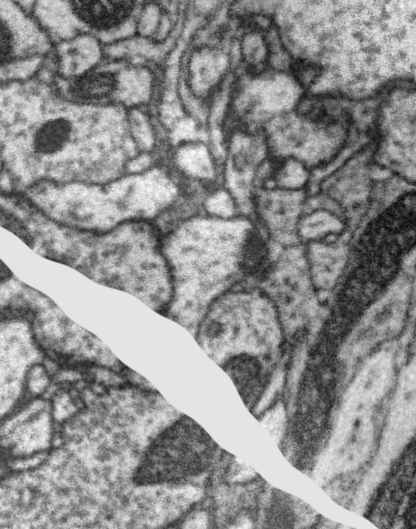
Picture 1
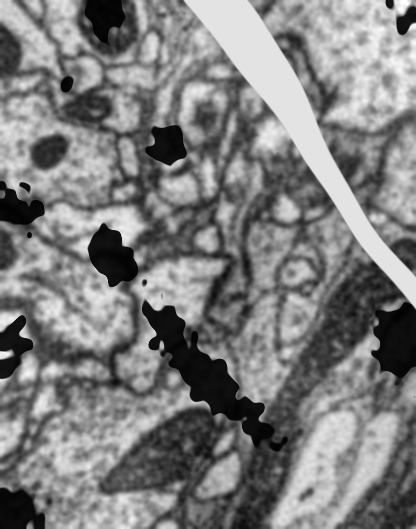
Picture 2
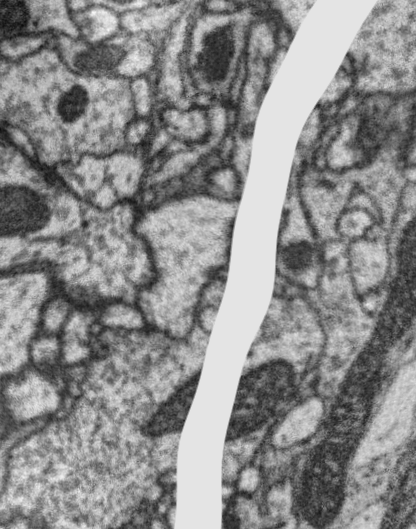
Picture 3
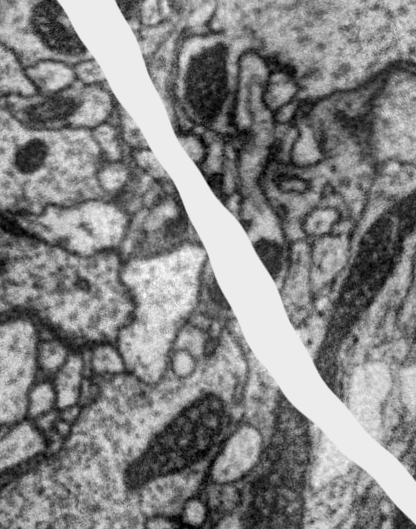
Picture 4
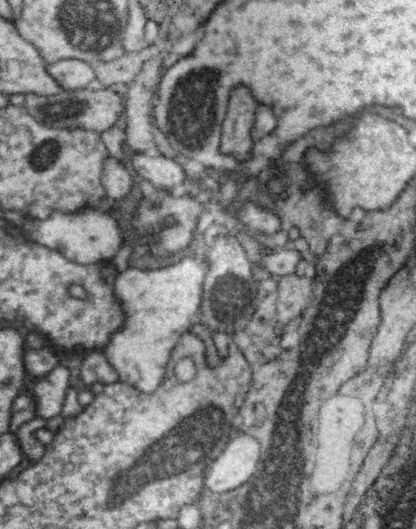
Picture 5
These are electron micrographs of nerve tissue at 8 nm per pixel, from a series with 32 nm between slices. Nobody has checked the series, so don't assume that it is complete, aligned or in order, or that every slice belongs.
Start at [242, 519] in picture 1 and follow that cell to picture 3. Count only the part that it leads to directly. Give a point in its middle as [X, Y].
[280, 499]

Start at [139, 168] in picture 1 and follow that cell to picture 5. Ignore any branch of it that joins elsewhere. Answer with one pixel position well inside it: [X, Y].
[116, 181]

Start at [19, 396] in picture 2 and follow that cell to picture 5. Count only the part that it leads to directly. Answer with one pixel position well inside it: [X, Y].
[24, 410]

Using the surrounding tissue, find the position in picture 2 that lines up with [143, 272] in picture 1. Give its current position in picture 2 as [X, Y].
[115, 309]

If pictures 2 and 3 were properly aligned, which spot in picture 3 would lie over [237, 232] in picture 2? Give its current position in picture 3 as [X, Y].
[294, 184]

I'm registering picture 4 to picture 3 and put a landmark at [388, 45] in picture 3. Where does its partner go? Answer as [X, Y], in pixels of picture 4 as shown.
[336, 45]

